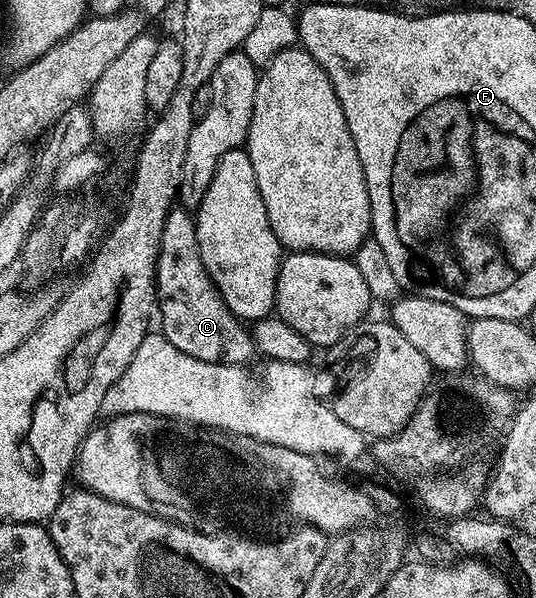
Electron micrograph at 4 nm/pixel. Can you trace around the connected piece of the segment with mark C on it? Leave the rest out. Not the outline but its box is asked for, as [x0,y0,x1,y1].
[156,208,257,364]

